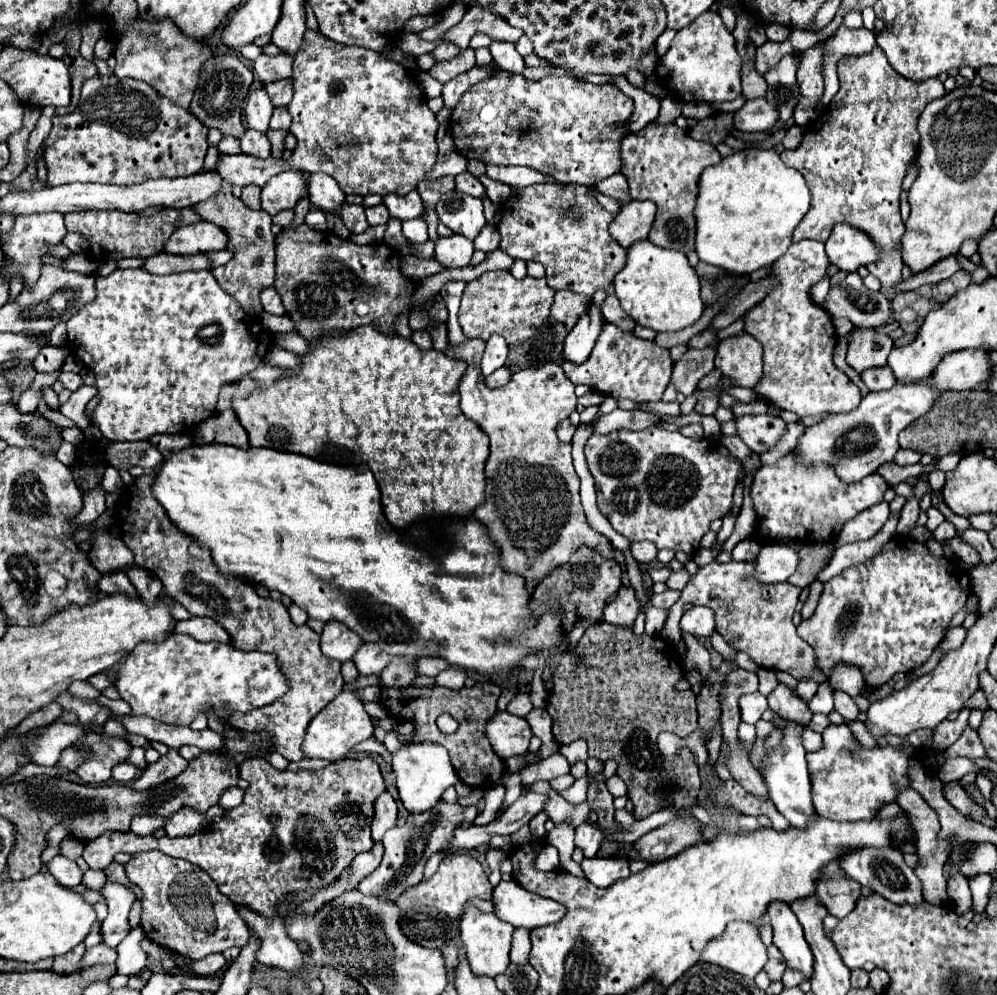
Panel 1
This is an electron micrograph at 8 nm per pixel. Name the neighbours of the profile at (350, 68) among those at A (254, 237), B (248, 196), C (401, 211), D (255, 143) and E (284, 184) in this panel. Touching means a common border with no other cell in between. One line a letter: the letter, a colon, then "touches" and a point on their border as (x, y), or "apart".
A: touches (228, 181)
B: touches (252, 183)
C: touches (400, 194)
D: touches (255, 156)
E: touches (281, 172)

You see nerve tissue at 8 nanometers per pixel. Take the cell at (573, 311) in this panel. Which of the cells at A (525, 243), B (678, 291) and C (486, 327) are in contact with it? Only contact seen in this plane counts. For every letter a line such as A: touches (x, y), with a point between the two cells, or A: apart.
A: touches (574, 292)
B: apart
C: touches (552, 304)

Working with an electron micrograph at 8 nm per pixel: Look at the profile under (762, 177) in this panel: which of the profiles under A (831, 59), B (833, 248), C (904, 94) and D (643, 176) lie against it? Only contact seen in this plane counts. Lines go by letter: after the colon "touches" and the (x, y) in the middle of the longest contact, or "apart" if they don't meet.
A: apart
B: apart
C: touches (808, 190)
D: touches (695, 200)

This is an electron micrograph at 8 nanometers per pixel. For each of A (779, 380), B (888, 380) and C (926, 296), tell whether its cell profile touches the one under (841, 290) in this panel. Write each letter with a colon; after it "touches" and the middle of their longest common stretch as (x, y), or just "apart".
A: touches (826, 312)
B: apart
C: touches (890, 309)

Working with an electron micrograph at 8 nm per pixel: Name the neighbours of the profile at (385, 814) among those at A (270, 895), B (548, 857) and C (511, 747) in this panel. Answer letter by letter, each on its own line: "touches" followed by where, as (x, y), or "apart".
A: touches (373, 815)
B: apart
C: apart

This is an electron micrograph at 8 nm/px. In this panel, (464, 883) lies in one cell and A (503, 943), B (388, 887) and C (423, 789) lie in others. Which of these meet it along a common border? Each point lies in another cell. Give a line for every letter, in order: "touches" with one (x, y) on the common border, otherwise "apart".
A: touches (460, 923)
B: touches (406, 889)
C: apart

